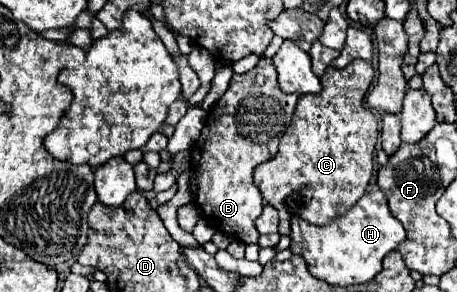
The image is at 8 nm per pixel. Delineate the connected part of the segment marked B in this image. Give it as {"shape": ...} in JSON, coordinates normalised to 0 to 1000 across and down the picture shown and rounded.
{"shape":[[[575,195],[558,236],[532,257],[510,257],[492,325],[462,366],[453,421],[418,510],[418,586],[431,606],[431,702],[440,709],[444,750],[453,750],[475,791],[488,791],[532,832],[562,832],[567,798],[558,784],[558,750],[571,736],[575,675],[554,627],[554,579],[606,524],[611,476],[637,421],[650,339],[654,325],[619,318],[611,305],[597,209]]]}

